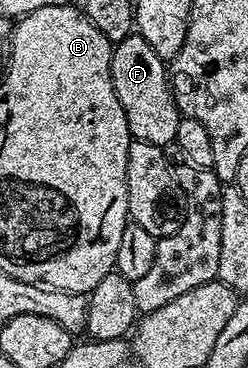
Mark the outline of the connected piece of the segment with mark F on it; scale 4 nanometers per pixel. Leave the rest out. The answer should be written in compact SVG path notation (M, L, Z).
M133 32L125 40L114 43L111 51L111 79L113 80L113 88L117 92L117 100L121 100L121 108L125 112L125 120L129 124L129 132L131 133L132 139L136 142L148 142L149 144L157 144L164 148L170 147L174 143L175 137L177 136L177 124L180 120L179 105L175 103L175 96L171 88L169 81L169 70L165 65L164 59L157 56L157 52L153 52L153 48L149 48L149 44L145 44L145 40L139 33Z

